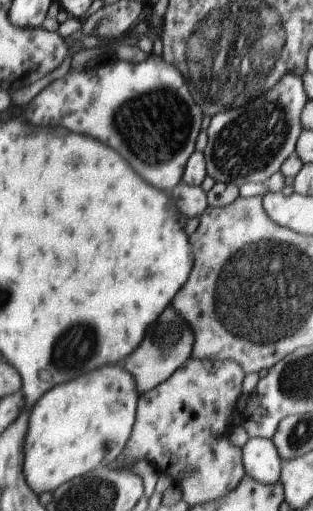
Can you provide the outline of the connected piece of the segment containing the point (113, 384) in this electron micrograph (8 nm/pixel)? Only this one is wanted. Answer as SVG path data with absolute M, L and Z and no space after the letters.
M122 364L100 367L42 395L25 415L28 423L21 466L25 483L38 495L52 493L74 477L90 474L120 458L135 423L134 405L136 383Z

